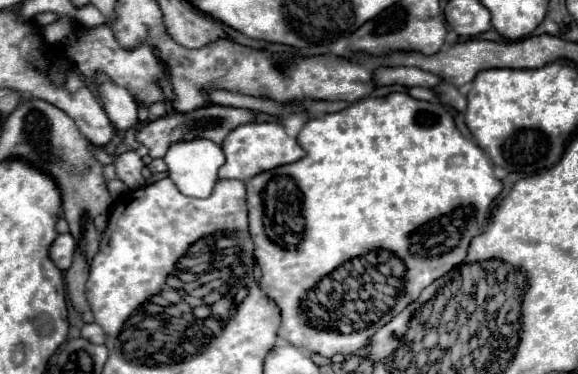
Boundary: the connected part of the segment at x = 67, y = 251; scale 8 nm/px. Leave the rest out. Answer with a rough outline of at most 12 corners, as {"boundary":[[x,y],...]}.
{"boundary":[[57,235],[49,247],[51,261],[69,269],[73,259],[73,237]]}

